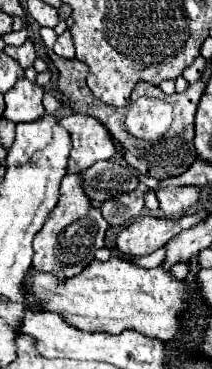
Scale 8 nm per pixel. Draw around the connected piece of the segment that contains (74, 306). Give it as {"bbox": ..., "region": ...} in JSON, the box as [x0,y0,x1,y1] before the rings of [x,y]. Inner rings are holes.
{"bbox":[23,256,189,340],"region":[[[111,256],[107,262],[95,260],[81,274],[65,280],[57,280],[53,274],[37,274],[37,270],[29,268],[23,282],[23,296],[27,304],[29,294],[43,310],[61,314],[65,322],[79,330],[119,334],[125,328],[133,328],[159,340],[173,340],[181,330],[179,314],[187,308],[185,300],[189,298],[185,284],[175,280],[167,270],[161,270],[161,266],[145,270],[119,256]],[[29,282],[31,290],[27,290]]]}

